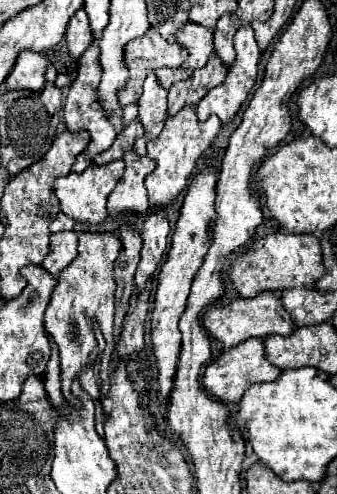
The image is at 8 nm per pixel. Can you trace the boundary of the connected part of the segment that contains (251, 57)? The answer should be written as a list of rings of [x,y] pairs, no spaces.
[[[243,26],[237,30],[235,34],[235,50],[237,50],[237,58],[233,62],[233,66],[227,72],[227,78],[223,82],[223,86],[217,86],[215,90],[209,90],[209,94],[197,104],[197,118],[203,122],[207,120],[211,114],[217,114],[221,120],[221,126],[227,126],[235,114],[239,112],[241,104],[247,100],[255,80],[257,80],[257,64],[259,64],[259,46],[255,42],[253,36],[253,28],[251,26]]]

